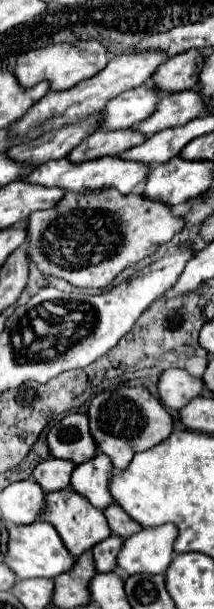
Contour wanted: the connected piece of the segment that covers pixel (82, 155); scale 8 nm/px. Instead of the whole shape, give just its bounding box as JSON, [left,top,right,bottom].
[71,129,147,161]

